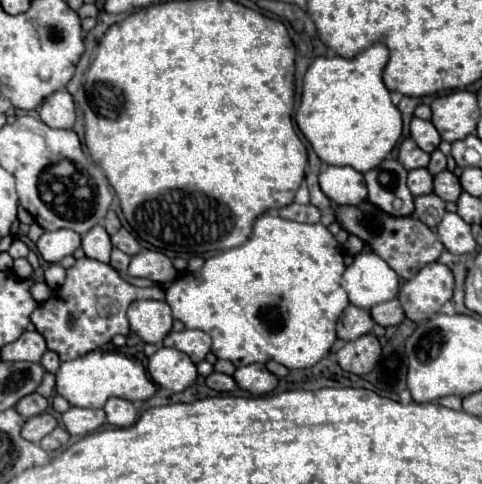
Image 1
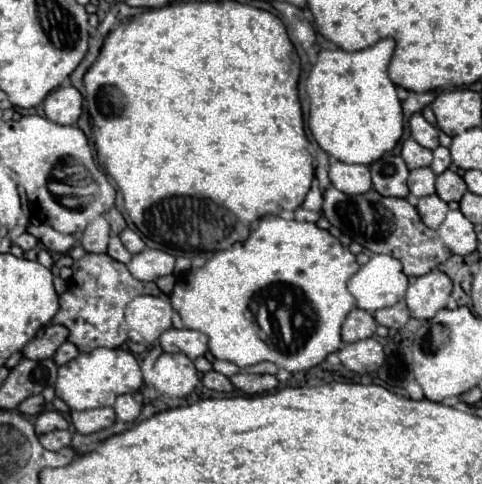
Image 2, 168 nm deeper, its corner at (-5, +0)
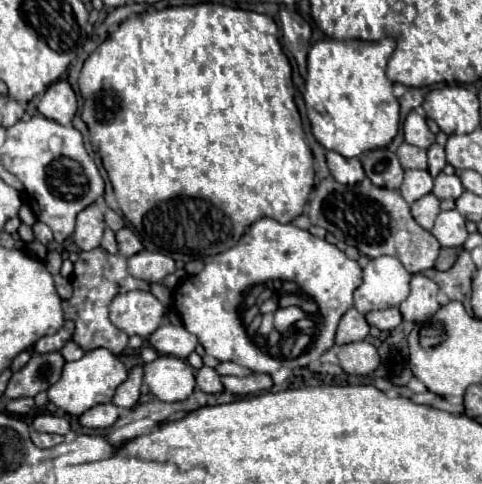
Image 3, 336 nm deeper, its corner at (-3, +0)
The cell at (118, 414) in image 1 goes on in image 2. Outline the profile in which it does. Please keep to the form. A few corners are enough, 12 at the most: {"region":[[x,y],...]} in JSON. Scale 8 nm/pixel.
{"region":[[142,393],[120,395],[114,403],[116,417],[138,421],[144,407]]}

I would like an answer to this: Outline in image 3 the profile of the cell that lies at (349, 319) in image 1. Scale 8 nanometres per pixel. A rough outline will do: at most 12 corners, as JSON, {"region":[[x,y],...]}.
{"region":[[348,309],[336,331],[336,345],[366,339],[370,325]]}

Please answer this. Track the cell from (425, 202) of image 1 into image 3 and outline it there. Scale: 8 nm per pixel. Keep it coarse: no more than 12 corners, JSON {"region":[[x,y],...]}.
{"region":[[432,193],[410,205],[412,217],[430,231],[440,213]]}

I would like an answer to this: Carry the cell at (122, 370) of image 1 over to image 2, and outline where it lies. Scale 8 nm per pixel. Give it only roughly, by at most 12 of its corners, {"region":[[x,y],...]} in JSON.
{"region":[[128,349],[80,353],[58,369],[70,409],[114,405],[144,387]]}

